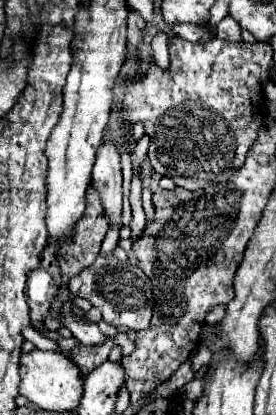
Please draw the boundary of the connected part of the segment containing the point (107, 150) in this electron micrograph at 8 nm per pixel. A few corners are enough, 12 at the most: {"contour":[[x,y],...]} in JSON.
{"contour":[[113,142],[97,148],[93,186],[109,222],[121,222],[121,158]]}

